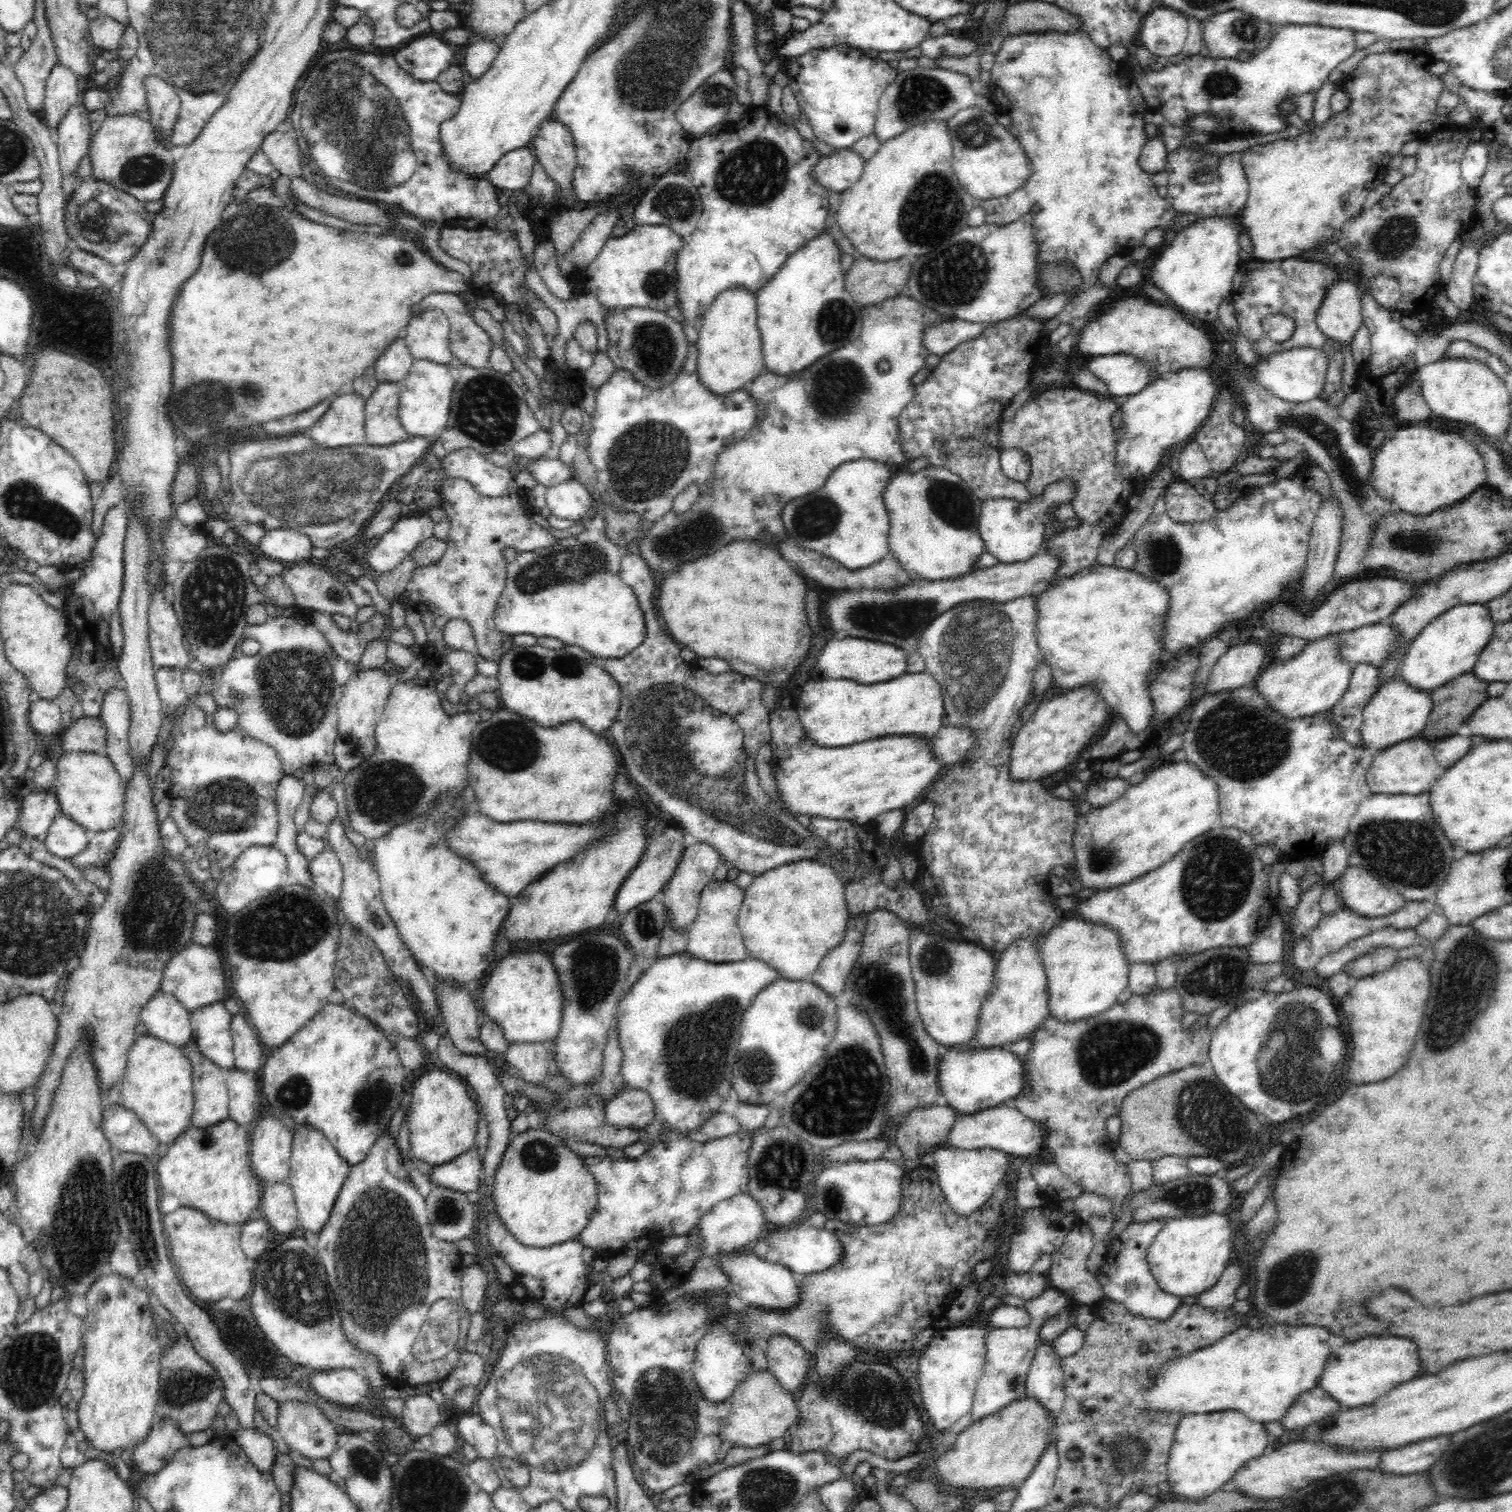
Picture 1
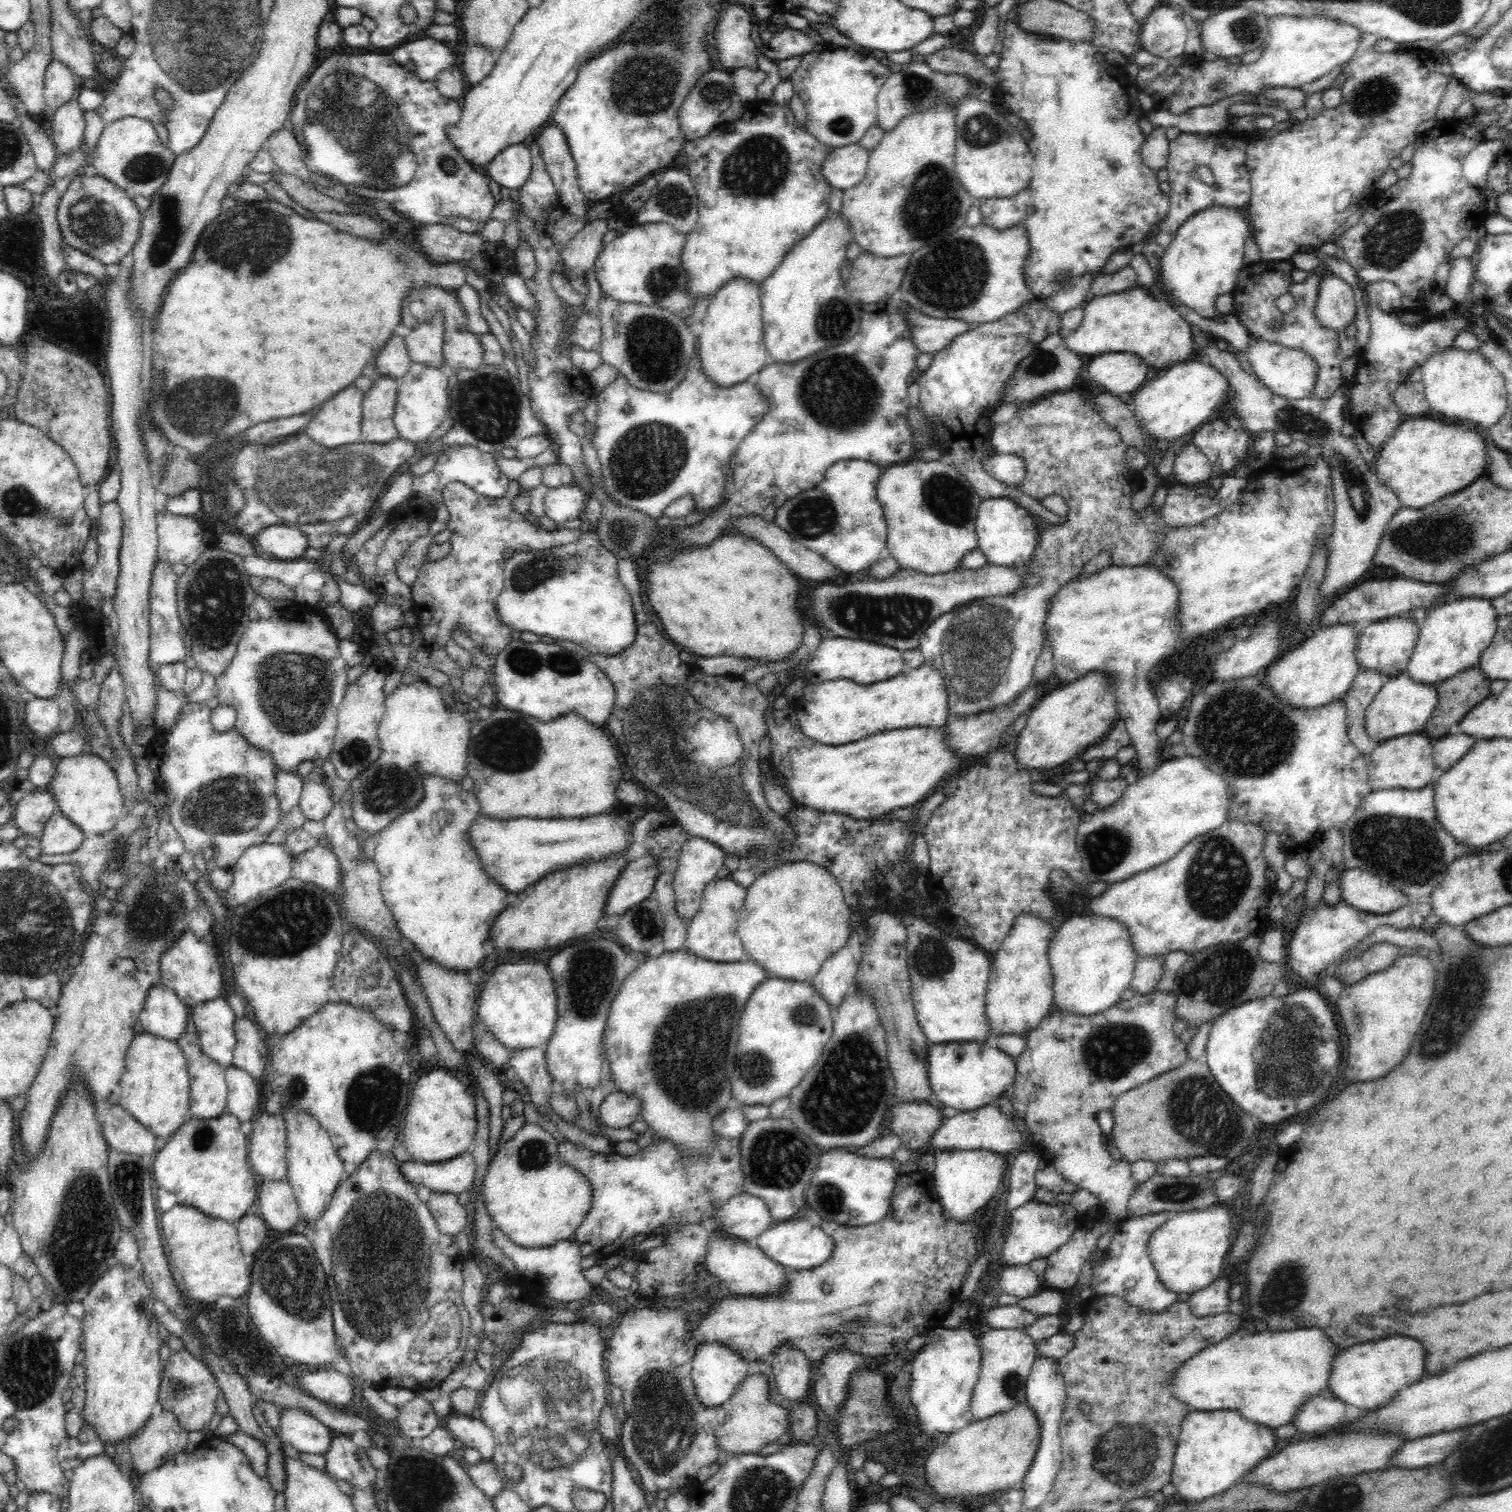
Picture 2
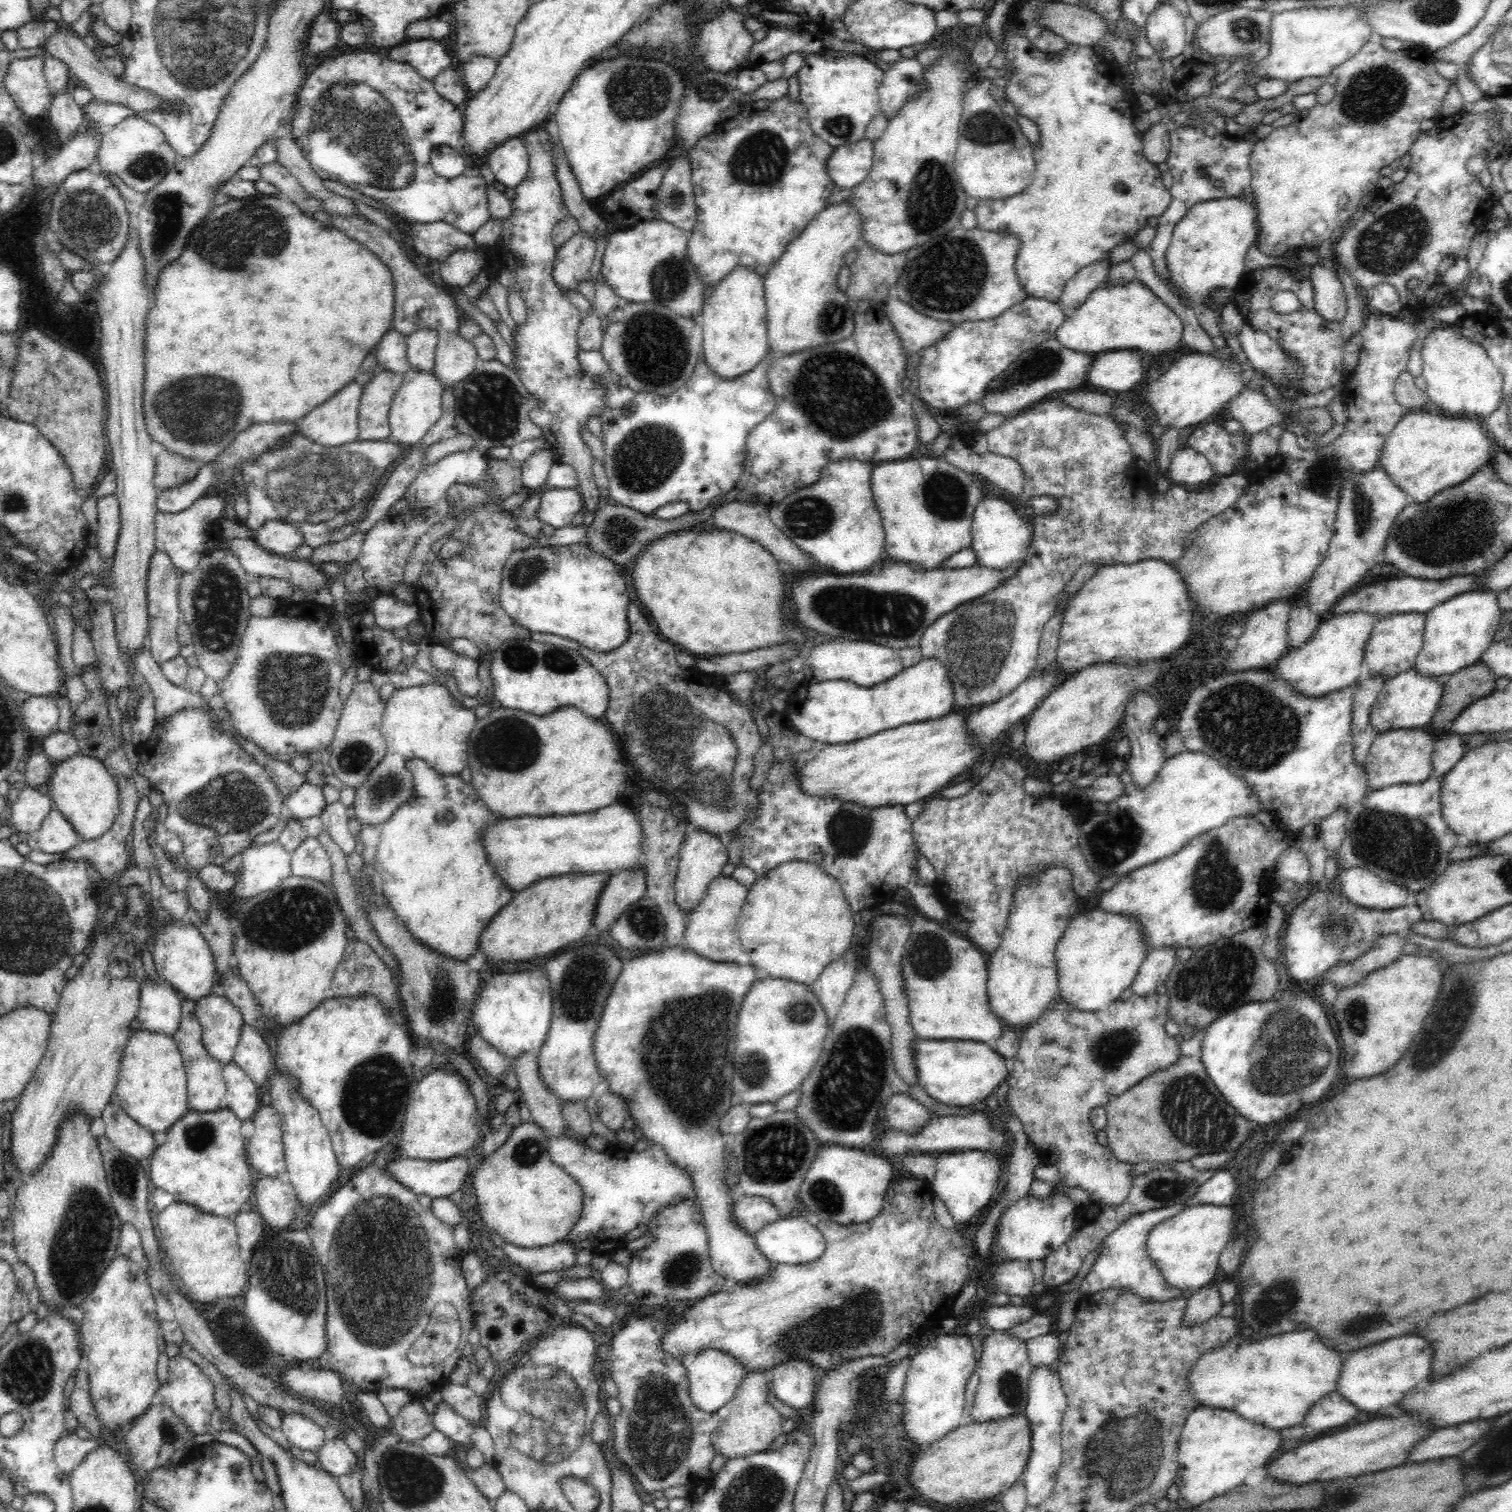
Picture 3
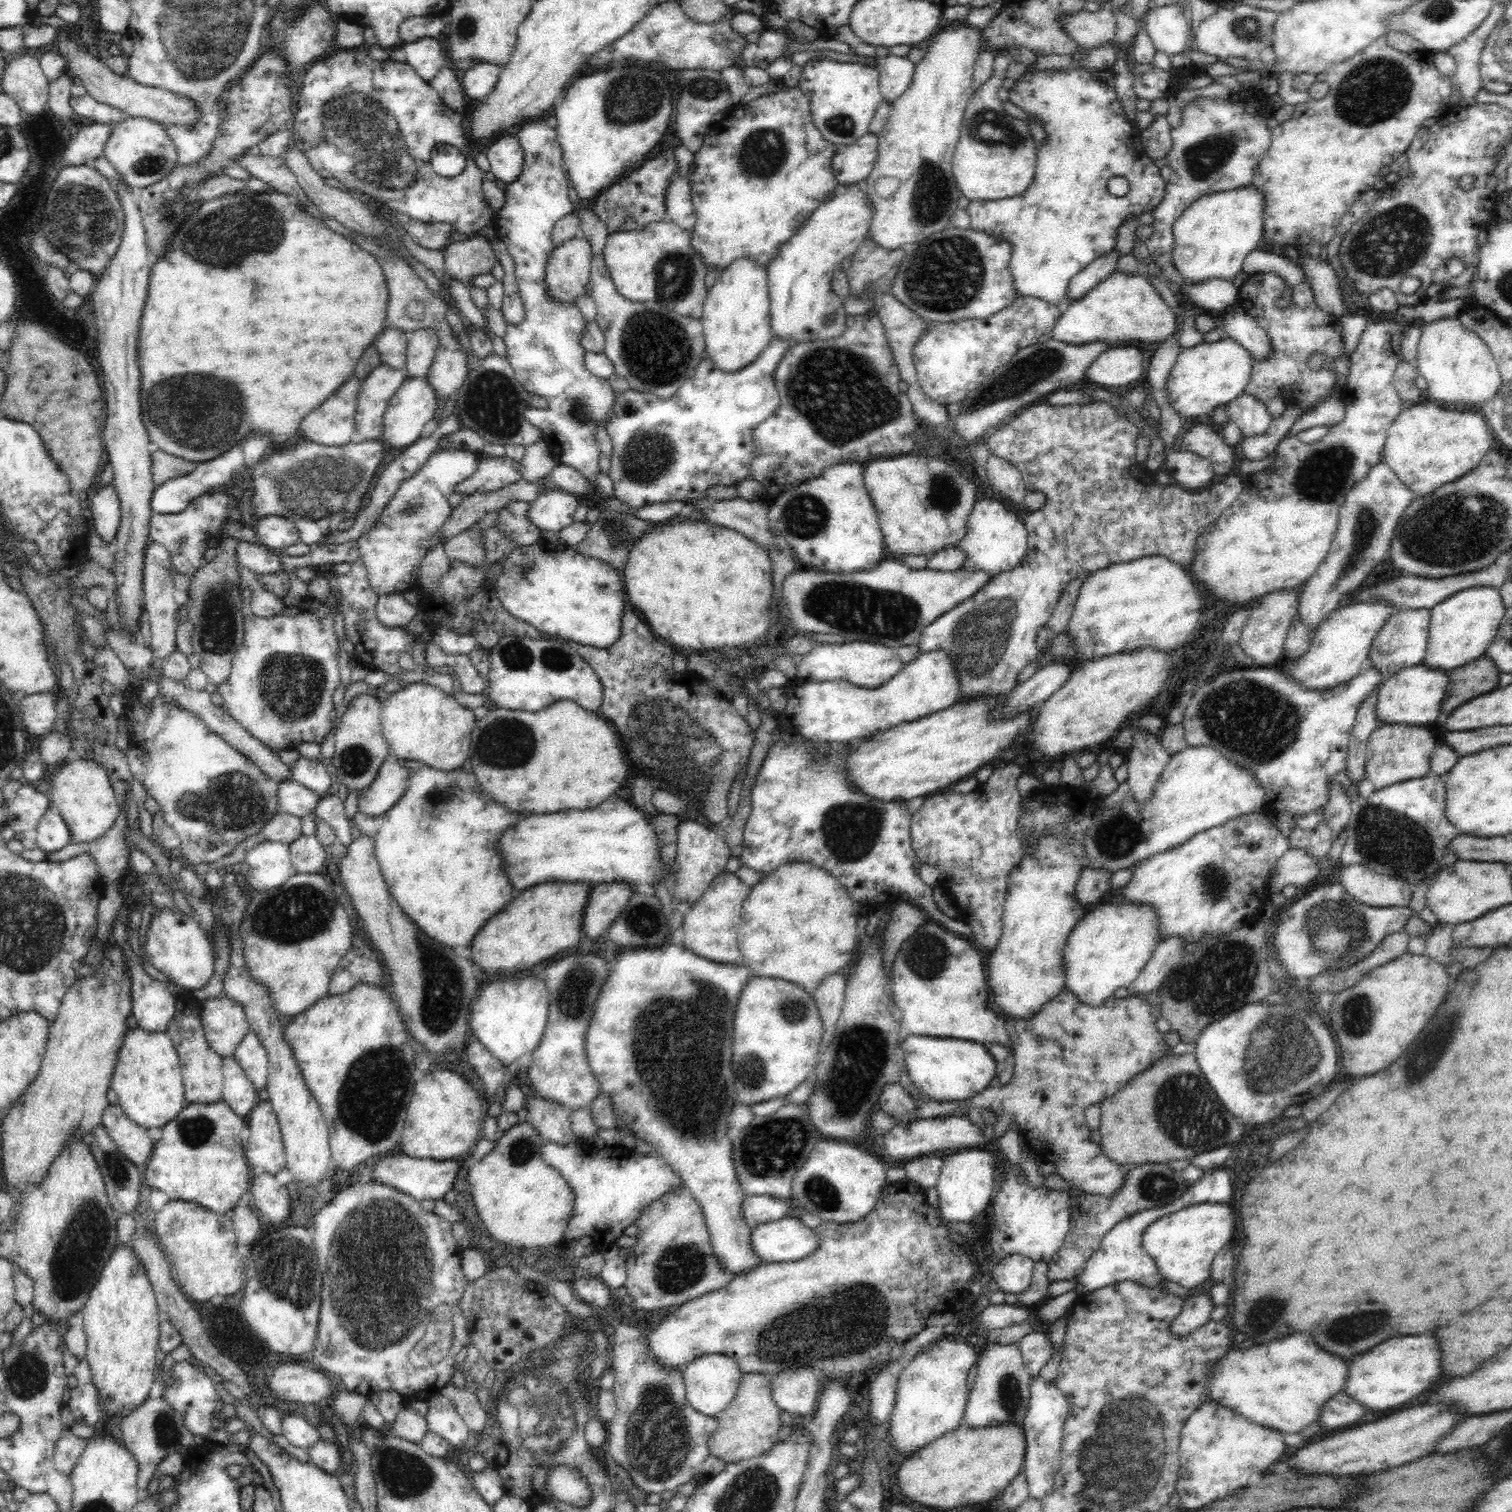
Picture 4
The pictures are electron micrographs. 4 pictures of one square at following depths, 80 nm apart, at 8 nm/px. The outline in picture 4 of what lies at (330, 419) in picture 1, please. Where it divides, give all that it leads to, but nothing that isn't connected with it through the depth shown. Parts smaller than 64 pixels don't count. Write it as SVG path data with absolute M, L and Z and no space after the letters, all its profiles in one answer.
M350 376L320 406L311 410L302 419L299 428L302 437L326 446L340 446L353 440L360 382L357 376Z

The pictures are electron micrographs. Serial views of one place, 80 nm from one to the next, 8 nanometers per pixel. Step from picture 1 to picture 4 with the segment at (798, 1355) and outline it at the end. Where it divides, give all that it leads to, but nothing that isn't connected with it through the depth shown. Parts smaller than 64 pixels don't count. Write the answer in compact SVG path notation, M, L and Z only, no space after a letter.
M793 1368L772 1376L771 1395L780 1412L796 1416L811 1416L817 1410L819 1379L810 1368Z

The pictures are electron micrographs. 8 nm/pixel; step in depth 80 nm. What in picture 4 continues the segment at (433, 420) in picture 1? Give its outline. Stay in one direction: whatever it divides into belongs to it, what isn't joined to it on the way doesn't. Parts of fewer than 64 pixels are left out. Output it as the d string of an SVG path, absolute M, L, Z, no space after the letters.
M425 377L406 378L389 400L382 418L382 432L377 440L386 446L410 446L412 442L420 442L420 432L424 424L432 419L434 410L436 410L436 395Z

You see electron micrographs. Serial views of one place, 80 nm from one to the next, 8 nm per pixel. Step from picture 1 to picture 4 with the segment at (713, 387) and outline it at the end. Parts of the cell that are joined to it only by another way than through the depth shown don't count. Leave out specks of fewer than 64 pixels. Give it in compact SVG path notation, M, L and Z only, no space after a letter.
M747 256L732 260L708 289L703 302L703 333L705 350L724 372L736 372L750 364L772 340L770 293L766 266Z

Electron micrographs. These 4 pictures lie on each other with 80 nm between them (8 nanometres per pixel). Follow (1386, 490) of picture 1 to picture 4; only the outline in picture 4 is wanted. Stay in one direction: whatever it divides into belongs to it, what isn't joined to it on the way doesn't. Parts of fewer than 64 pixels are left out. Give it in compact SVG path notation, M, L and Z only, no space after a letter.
M1426 395L1423 402L1405 405L1391 426L1388 426L1382 462L1396 473L1415 497L1426 496L1440 485L1468 474L1486 456L1490 450L1490 442L1494 442L1493 435L1480 409L1446 408Z

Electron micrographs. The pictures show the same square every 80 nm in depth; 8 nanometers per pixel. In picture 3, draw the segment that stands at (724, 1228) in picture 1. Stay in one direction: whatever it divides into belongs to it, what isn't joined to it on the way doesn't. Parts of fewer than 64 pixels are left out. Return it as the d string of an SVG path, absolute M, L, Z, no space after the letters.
M746 1196L732 1205L733 1218L746 1232L754 1235L762 1226L782 1218L780 1211L765 1196Z

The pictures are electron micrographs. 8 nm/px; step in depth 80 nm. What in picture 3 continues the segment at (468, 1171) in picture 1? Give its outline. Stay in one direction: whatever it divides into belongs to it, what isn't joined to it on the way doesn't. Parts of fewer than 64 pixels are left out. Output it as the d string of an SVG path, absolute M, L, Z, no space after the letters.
M397 1152L394 1158L390 1159L382 1167L390 1177L394 1177L398 1184L408 1188L416 1196L425 1194L430 1198L448 1197L452 1192L460 1190L464 1178L466 1178L466 1172L470 1170L468 1167L471 1156L460 1155L446 1160L424 1160L418 1158L408 1158L405 1155Z

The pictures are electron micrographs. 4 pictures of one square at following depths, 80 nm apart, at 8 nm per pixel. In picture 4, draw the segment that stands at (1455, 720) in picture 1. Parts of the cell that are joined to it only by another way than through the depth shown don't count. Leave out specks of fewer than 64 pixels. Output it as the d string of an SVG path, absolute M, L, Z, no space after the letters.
M1485 655L1451 670L1438 722L1444 724L1446 716L1452 714L1460 704L1498 687L1500 673L1494 661Z

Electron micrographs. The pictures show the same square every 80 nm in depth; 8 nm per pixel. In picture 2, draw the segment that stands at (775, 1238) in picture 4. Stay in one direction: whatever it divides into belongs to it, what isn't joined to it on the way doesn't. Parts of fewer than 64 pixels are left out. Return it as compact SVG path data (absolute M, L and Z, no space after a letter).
M792 1218L771 1224L757 1236L755 1243L777 1264L800 1271L823 1264L832 1252L834 1241L819 1226L812 1225L809 1220Z

